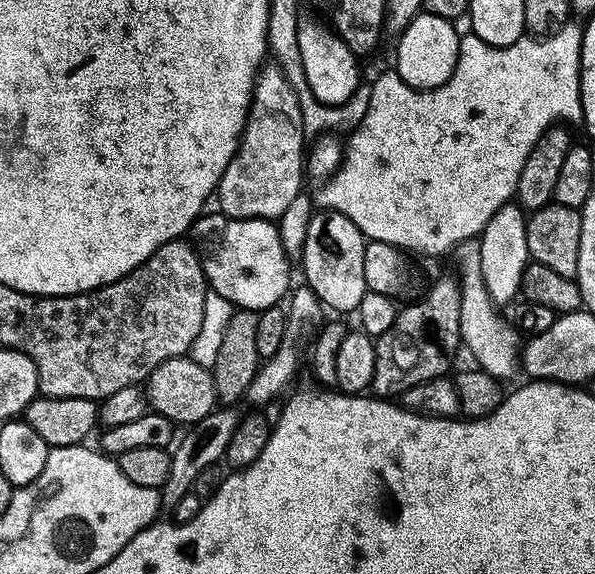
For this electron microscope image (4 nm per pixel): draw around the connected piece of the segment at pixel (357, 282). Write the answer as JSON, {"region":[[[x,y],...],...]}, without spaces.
{"region":[[[331,210],[319,211],[312,214],[305,235],[304,246],[299,256],[303,263],[306,286],[317,294],[320,304],[323,304],[339,313],[356,312],[362,300],[369,292],[365,281],[364,251],[367,244],[363,232],[343,215]]]}

